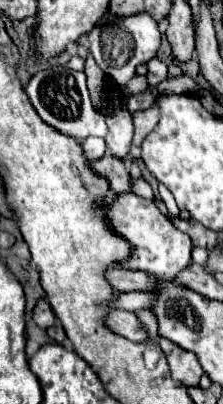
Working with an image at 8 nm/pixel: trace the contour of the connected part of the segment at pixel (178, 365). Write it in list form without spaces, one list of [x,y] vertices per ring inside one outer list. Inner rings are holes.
[[[161,338],[159,346],[169,362],[171,378],[185,386],[199,386],[199,378],[201,378],[203,370],[201,370],[197,356],[179,348],[177,344],[173,344],[171,340],[165,340],[165,338]]]

